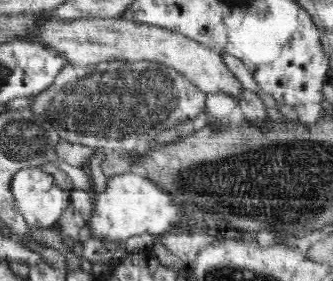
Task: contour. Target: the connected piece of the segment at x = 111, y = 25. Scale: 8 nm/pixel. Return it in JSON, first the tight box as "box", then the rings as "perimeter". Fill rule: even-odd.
{"box":[22,18,245,97],"perimeter":[[[116,18],[78,19],[62,21],[48,19],[44,21],[38,35],[22,37],[24,41],[40,41],[49,44],[49,47],[61,55],[70,65],[101,64],[102,61],[151,61],[166,64],[184,75],[199,92],[212,93],[224,91],[232,97],[238,97],[245,87],[238,80],[237,75],[232,75],[228,65],[220,53],[194,41],[185,35],[173,32],[150,24],[138,24],[135,21]]]}

